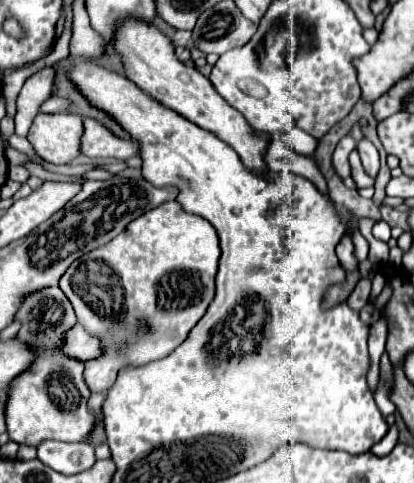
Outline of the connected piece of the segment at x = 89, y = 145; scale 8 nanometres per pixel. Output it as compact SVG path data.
M86 118L84 120L84 134L80 138L80 152L88 158L118 158L126 160L136 156L138 144L130 138L116 138L108 132L100 122Z

